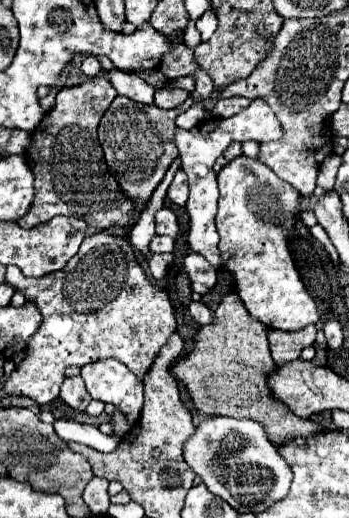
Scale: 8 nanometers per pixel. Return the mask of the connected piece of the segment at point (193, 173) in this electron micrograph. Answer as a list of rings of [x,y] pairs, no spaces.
[[[255,100],[251,102],[251,106],[243,112],[239,112],[237,116],[231,116],[227,120],[215,120],[211,118],[205,124],[199,124],[195,130],[177,130],[175,134],[175,144],[179,148],[179,158],[183,162],[183,172],[189,178],[189,200],[187,200],[187,212],[189,212],[189,248],[193,252],[203,254],[215,268],[219,268],[221,264],[221,256],[219,256],[219,234],[215,228],[215,214],[217,214],[217,198],[219,198],[219,190],[217,190],[217,174],[213,172],[213,164],[215,158],[221,156],[221,152],[225,152],[225,148],[231,142],[247,142],[247,140],[255,140],[259,144],[263,142],[273,142],[279,140],[283,136],[283,128],[279,126],[273,110],[263,104],[263,100]]]

